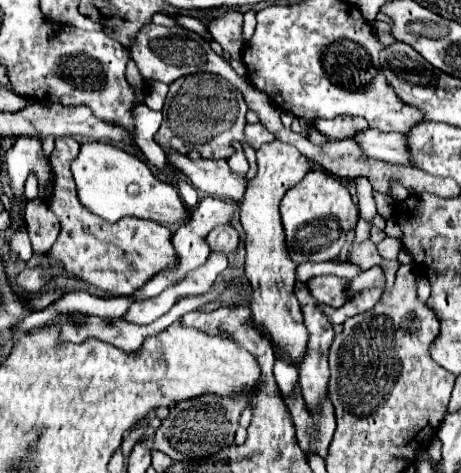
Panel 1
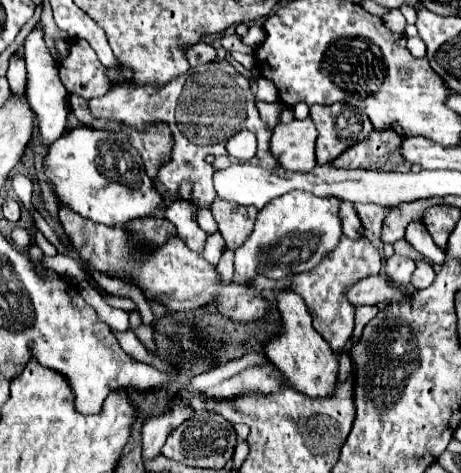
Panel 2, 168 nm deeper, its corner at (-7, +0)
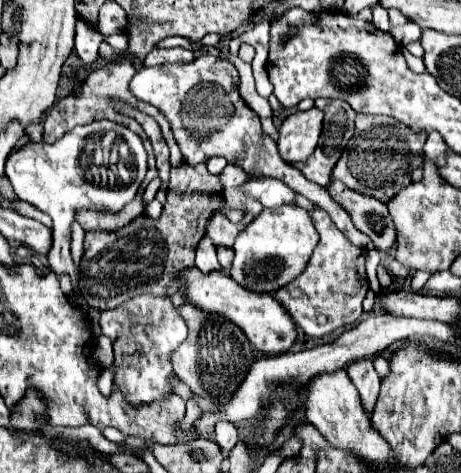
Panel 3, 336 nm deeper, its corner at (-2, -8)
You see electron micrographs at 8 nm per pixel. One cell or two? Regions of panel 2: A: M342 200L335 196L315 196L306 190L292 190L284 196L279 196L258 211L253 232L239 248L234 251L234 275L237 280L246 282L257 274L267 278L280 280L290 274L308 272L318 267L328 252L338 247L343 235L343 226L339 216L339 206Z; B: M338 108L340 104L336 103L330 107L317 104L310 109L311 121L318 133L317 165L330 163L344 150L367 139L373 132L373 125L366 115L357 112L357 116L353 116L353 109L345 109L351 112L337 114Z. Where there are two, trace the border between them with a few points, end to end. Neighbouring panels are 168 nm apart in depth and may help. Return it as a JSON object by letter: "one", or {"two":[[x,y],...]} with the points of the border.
{"A":"one","B":"one"}

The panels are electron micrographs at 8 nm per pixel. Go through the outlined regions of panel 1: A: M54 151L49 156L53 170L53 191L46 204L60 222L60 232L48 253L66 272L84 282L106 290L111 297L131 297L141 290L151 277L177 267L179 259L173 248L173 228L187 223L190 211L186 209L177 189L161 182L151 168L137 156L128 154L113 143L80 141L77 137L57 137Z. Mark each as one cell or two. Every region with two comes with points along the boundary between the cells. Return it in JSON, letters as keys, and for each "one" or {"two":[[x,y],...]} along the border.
{"A":{"two":[[80,141],[69,170],[77,197],[85,207],[112,223],[133,216],[172,228]]}}

